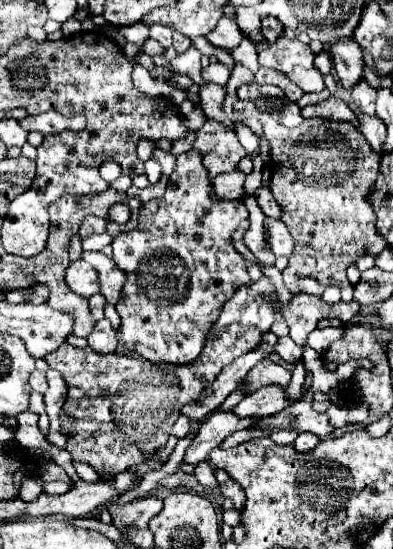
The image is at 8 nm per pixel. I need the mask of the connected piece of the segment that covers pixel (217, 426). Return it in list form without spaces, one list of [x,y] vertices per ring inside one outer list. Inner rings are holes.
[[[213,412],[211,416],[207,416],[203,420],[203,426],[197,434],[197,438],[193,440],[193,444],[187,448],[183,464],[199,464],[203,460],[207,460],[209,452],[213,448],[219,446],[221,440],[225,440],[229,434],[249,428],[255,420],[241,420],[237,416],[233,416],[233,412]]]

